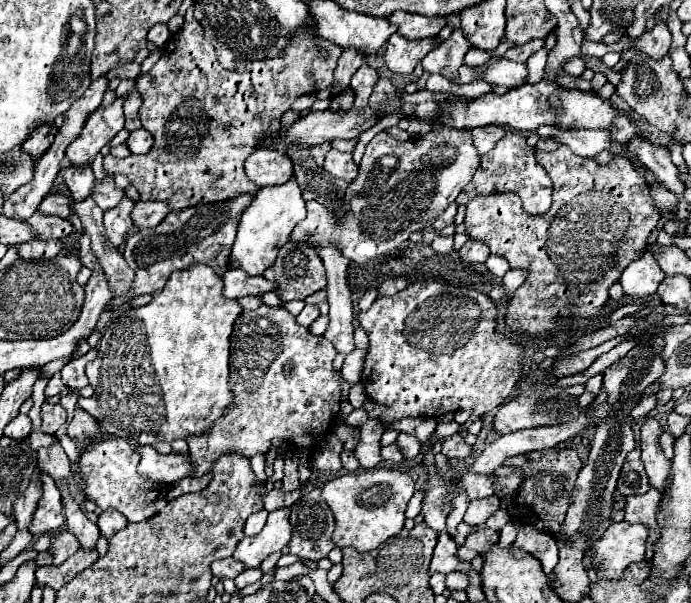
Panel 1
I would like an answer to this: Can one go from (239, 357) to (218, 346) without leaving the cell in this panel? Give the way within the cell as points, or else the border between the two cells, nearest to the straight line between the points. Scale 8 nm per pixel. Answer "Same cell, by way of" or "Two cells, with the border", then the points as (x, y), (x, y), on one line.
Two cells, with the border (208, 431), (218, 417), (225, 415), (226, 411), (234, 407), (234, 392), (230, 389), (229, 384), (229, 338), (235, 320), (243, 310)

